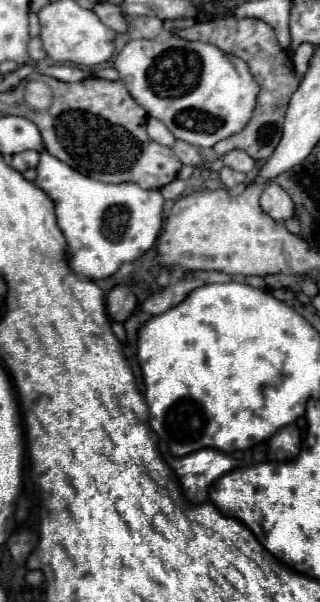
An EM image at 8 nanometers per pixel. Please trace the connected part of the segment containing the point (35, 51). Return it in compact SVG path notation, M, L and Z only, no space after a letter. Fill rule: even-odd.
M31 38L31 42L29 42L29 56L31 56L31 60L43 60L47 54L45 54L45 50L43 50L43 44L41 44L41 38Z

